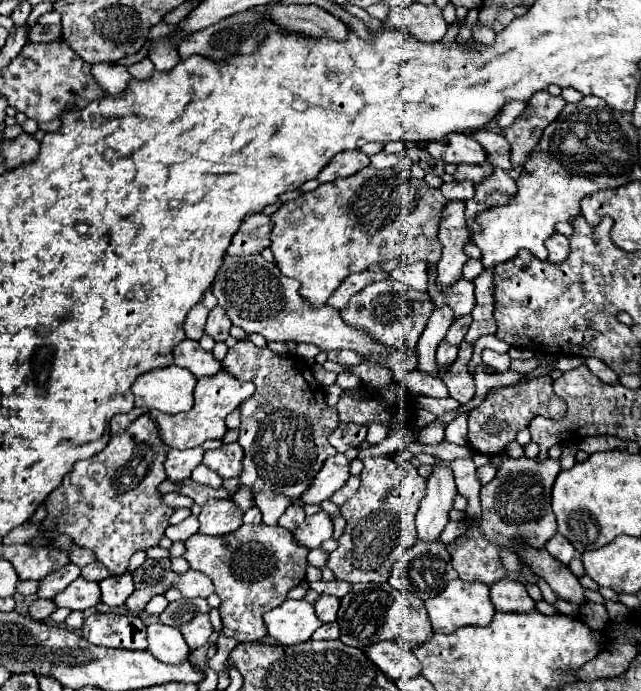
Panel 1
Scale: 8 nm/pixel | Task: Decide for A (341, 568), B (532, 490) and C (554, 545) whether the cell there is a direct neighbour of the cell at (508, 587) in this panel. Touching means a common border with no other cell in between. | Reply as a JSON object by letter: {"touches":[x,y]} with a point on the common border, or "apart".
{"A":"apart","B":{"touches":[498,581]},"C":"apart"}

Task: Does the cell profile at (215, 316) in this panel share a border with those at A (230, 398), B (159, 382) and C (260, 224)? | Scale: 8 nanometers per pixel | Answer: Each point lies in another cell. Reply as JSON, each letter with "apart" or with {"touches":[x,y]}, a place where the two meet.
{"A":"apart","B":"apart","C":"apart"}

